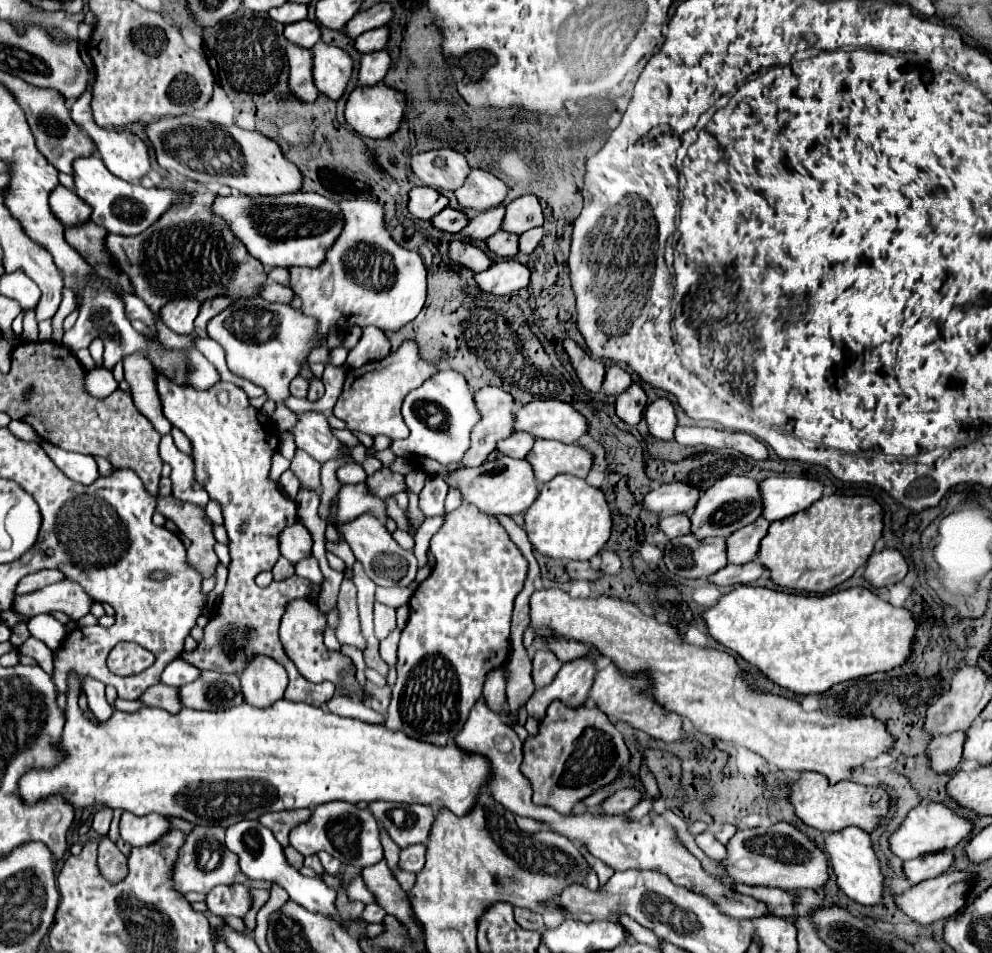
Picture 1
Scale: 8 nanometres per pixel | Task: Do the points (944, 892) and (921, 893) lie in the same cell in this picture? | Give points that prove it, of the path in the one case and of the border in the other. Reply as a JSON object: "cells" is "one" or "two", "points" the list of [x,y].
{"cells":"one","points":[[940,893]]}

